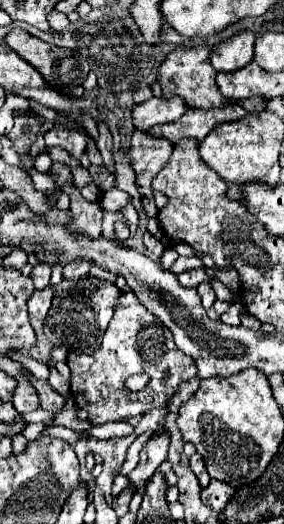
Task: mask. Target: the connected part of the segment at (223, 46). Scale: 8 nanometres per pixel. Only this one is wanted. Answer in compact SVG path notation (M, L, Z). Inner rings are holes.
M240 32L220 42L210 52L210 64L216 72L232 72L248 66L254 56L254 32Z

